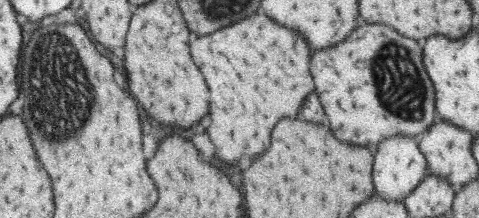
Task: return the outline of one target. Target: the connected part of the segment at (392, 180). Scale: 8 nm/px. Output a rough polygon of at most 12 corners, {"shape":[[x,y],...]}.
{"shape":[[388,136],[374,150],[373,185],[403,201],[428,173],[418,139]]}

